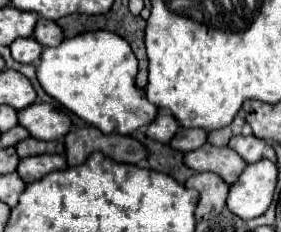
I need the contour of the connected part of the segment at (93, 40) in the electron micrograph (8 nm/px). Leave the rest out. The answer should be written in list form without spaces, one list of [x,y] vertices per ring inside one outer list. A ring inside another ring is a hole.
[[[97,30],[97,32],[87,32],[79,34],[75,38],[63,40],[55,48],[43,48],[41,54],[41,64],[37,66],[37,78],[43,86],[43,90],[59,100],[67,110],[75,112],[79,118],[85,122],[97,126],[103,134],[119,132],[119,134],[131,134],[139,130],[143,124],[153,122],[157,116],[157,110],[153,104],[147,102],[145,92],[135,86],[135,76],[137,76],[137,58],[131,50],[131,46],[117,34],[109,30]]]

